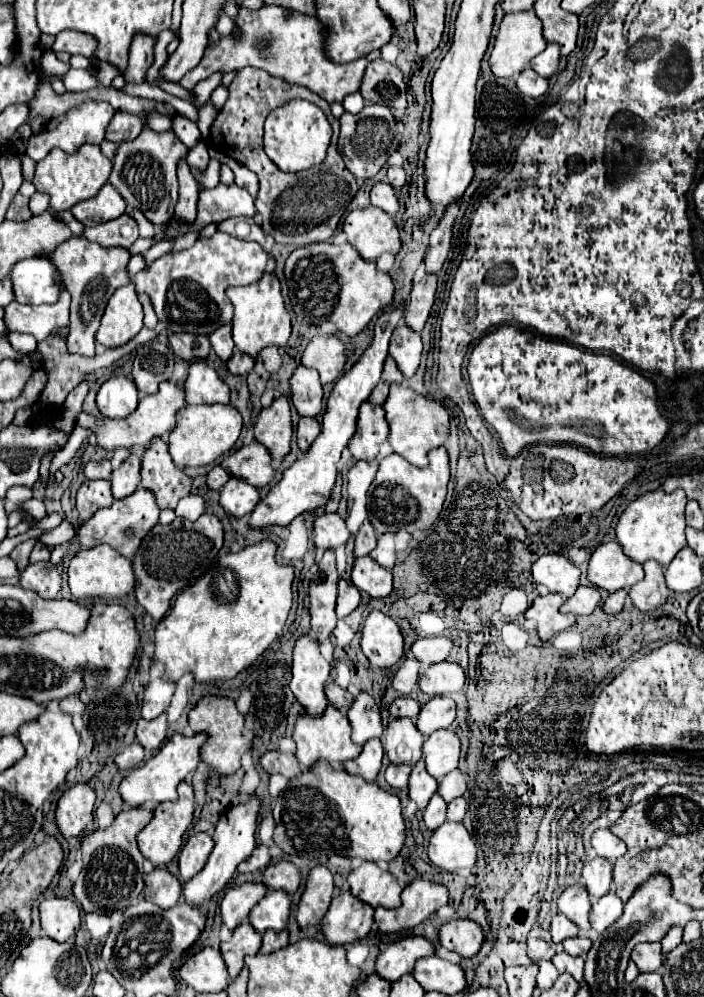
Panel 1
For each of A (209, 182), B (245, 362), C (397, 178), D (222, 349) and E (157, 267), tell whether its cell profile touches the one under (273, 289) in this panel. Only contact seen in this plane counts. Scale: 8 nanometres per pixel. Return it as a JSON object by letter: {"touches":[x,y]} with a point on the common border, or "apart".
{"A":"apart","B":{"touches":[246,353]},"C":"apart","D":{"touches":[232,337]},"E":{"touches":[238,286]}}

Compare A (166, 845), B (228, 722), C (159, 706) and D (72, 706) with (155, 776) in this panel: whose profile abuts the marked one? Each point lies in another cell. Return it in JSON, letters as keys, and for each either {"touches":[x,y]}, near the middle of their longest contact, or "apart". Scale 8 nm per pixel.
{"A":{"touches":[177,794]},"B":{"touches":[203,743]},"C":"apart","D":"apart"}

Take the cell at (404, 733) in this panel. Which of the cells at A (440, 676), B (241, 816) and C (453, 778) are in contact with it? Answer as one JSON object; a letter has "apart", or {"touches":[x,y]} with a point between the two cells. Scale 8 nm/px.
{"A":"apart","B":"apart","C":"apart"}

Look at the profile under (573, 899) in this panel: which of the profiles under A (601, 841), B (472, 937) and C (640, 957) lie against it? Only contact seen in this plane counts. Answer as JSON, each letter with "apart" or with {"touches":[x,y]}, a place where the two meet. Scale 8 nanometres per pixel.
{"A":"apart","B":"apart","C":"apart"}

